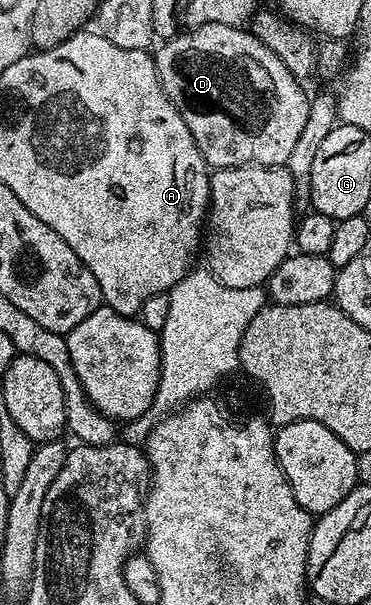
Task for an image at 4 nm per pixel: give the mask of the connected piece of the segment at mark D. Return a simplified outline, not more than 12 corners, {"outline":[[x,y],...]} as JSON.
{"outline":[[244,26],[153,60],[210,168],[285,166],[302,80]]}

